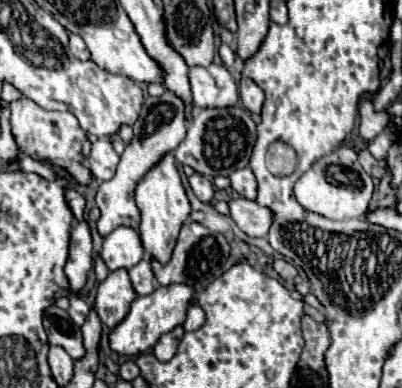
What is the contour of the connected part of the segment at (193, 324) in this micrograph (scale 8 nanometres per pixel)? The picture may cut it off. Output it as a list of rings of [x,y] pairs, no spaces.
[[[192,302],[190,306],[188,306],[188,314],[186,314],[186,320],[184,320],[184,330],[186,332],[190,332],[190,330],[198,330],[202,324],[204,324],[204,320],[206,320],[206,316],[204,316],[204,310],[196,304],[196,302]]]

